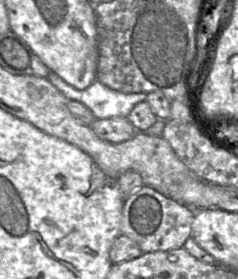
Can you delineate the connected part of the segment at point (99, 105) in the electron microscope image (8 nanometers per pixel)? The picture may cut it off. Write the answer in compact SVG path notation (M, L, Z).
M50 72L47 79L66 98L78 101L89 108L96 119L127 118L134 106L145 101L148 94L122 93L105 86L99 80L95 80L84 90L78 90L53 72Z

